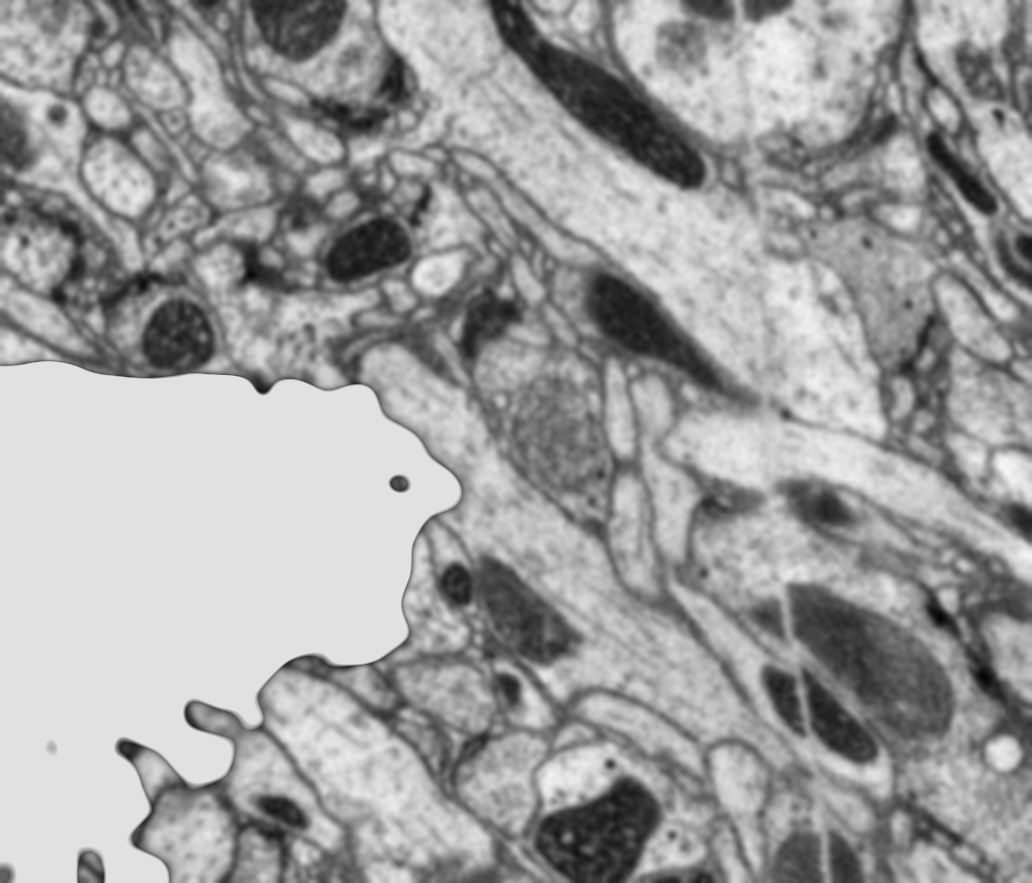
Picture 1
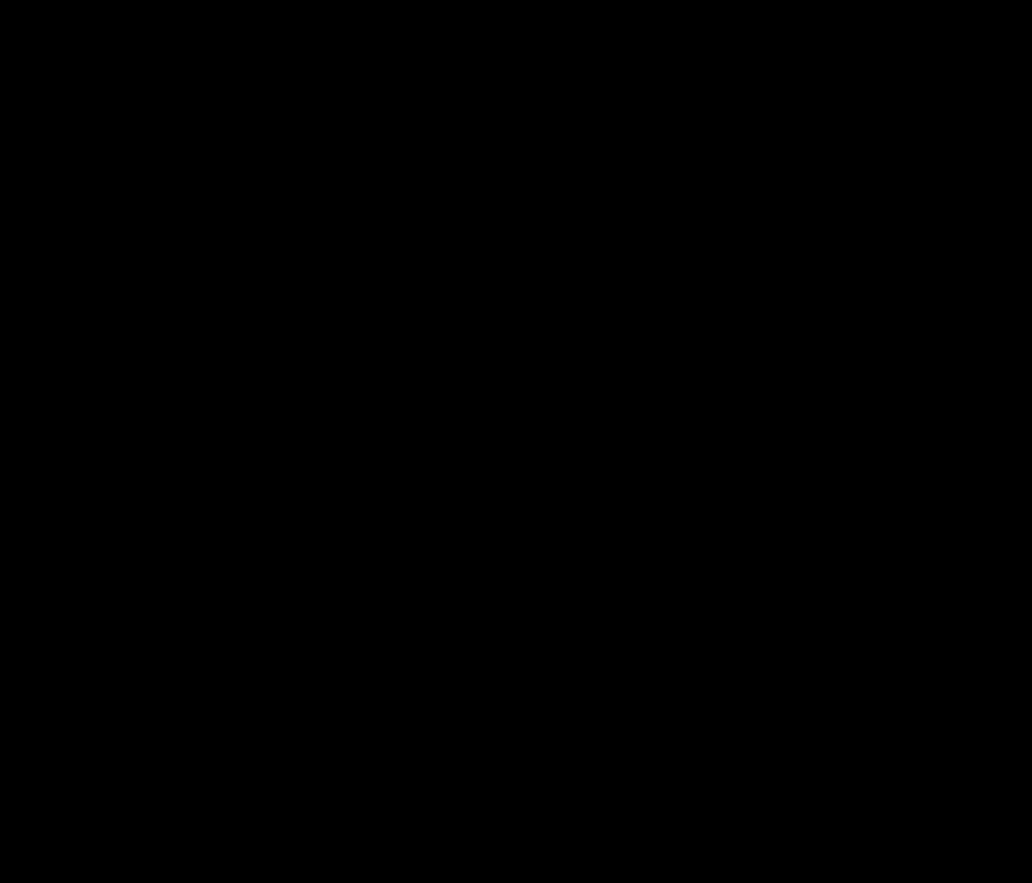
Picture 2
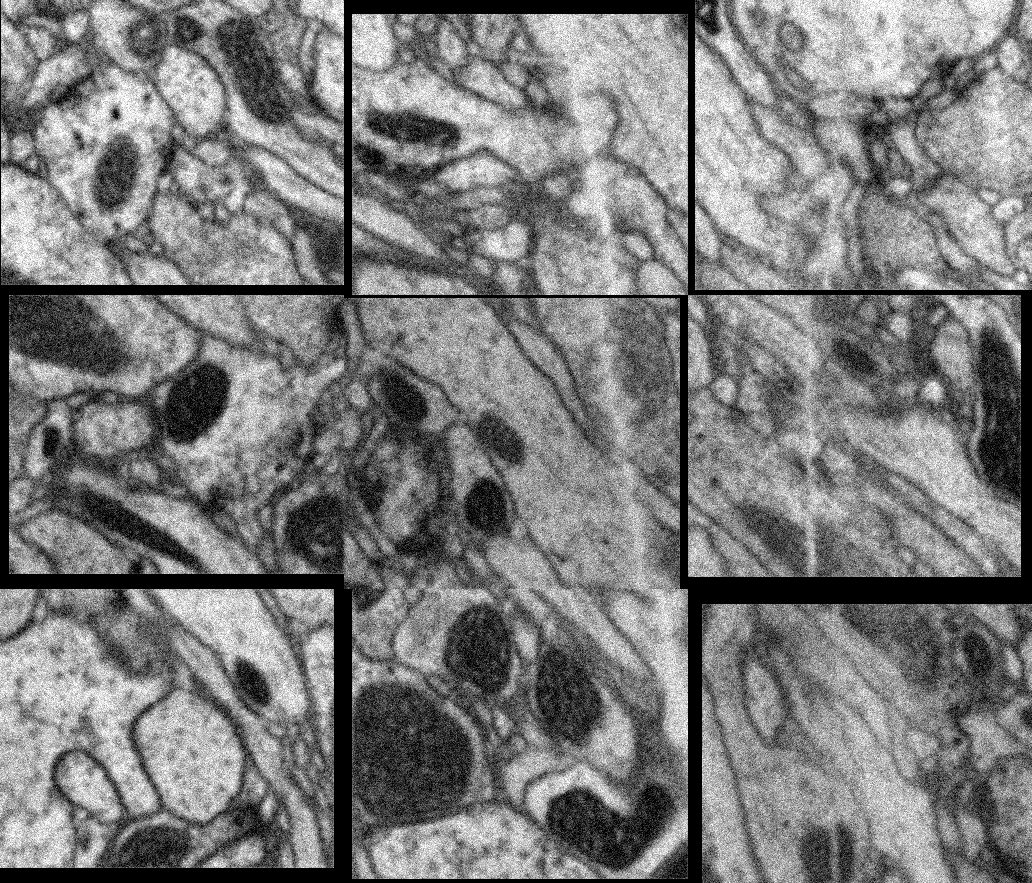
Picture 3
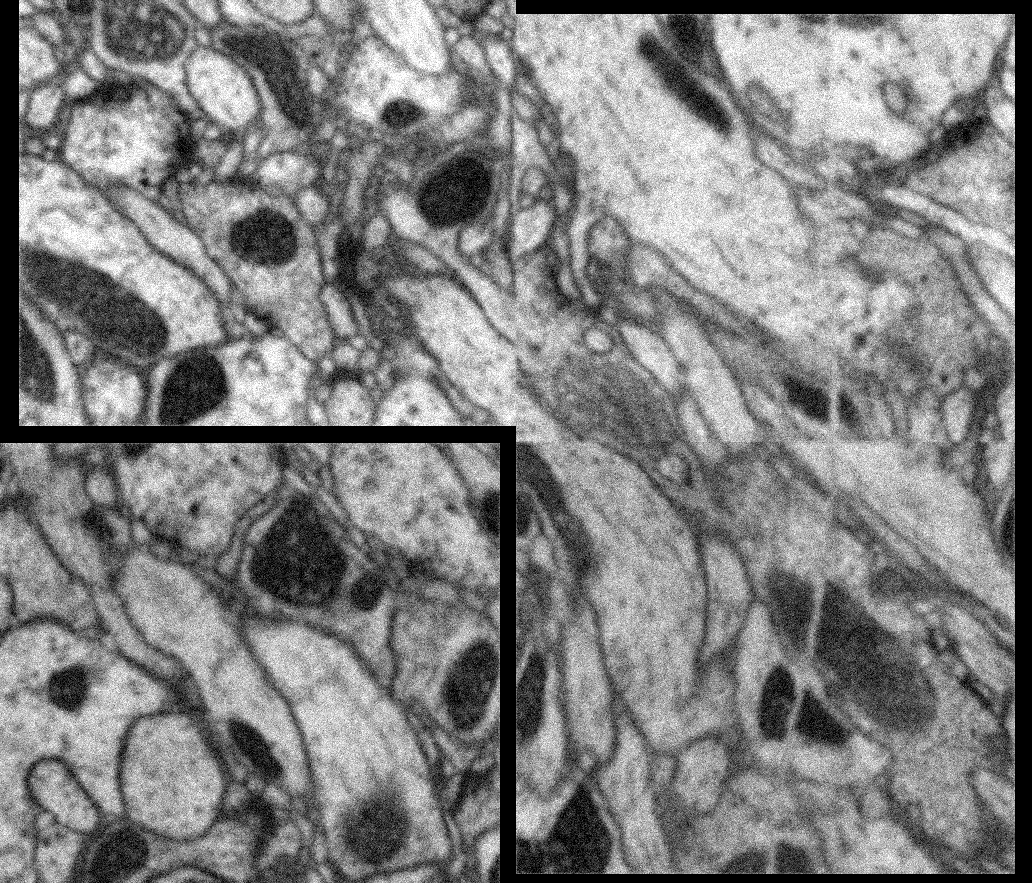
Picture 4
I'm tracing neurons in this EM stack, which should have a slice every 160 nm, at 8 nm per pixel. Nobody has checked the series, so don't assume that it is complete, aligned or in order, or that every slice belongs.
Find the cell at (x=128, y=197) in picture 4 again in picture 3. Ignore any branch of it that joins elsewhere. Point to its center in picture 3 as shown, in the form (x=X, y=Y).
(x=215, y=310)

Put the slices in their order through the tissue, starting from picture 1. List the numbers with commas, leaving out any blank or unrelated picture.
1, 4, 3

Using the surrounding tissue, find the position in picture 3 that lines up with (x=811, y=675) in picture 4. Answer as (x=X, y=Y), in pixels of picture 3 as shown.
(x=844, y=647)

